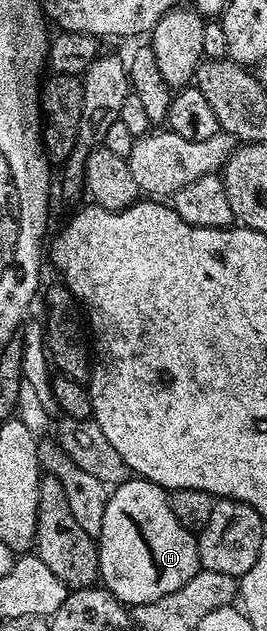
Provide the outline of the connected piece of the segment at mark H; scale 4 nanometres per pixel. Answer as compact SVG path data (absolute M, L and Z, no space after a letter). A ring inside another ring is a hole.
M131 478L111 491L110 501L104 510L104 526L96 537L96 543L101 583L127 606L156 602L156 598L164 598L164 594L180 590L180 586L184 586L184 582L188 582L188 578L192 578L200 570L197 535L176 522L167 489L153 484L151 480Z

